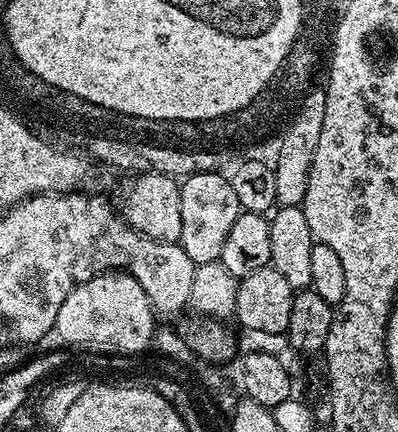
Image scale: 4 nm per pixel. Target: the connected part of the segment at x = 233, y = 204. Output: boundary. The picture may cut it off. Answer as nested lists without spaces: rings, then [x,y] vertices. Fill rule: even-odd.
[[[219,170],[203,171],[189,175],[180,183],[182,193],[182,233],[179,245],[197,265],[219,260],[222,244],[226,241],[234,221],[238,221],[241,207],[234,193],[234,185],[227,174],[220,175]]]

